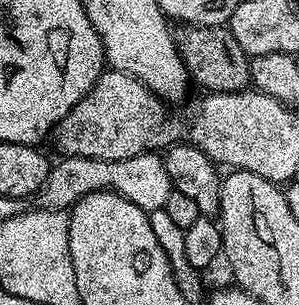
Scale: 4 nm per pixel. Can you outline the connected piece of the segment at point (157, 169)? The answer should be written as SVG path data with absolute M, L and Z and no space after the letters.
M149 151L124 161L100 161L92 157L59 158L50 168L44 185L36 196L37 206L42 209L69 209L79 203L83 197L93 191L115 191L120 197L140 205L147 213L161 211L166 206L168 197L174 191L168 177L166 160L161 154Z

